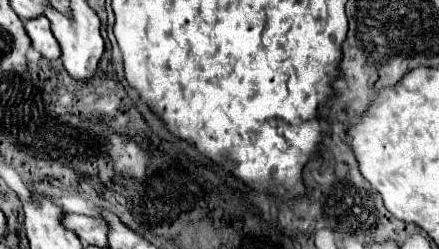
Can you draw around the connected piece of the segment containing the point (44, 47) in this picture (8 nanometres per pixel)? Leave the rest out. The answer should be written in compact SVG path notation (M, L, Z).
M45 16L33 18L25 22L25 30L29 34L29 38L33 40L33 48L37 52L41 52L43 58L47 60L57 60L61 56L61 48L59 42L55 40L51 28L49 28L49 20Z

